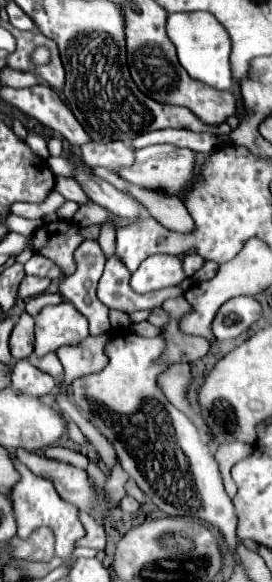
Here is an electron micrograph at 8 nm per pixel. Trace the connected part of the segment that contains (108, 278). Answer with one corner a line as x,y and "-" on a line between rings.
111,255
107,259
103,277
97,285
97,297
101,303
105,303
109,309
119,309
123,313
133,313
141,309
155,309
161,307
165,299
179,297
181,287
169,287
159,289
153,293
139,295
129,287
129,269
125,269
125,263
119,261
117,255

